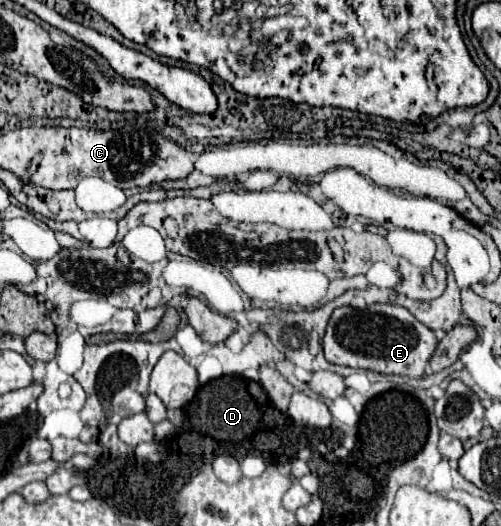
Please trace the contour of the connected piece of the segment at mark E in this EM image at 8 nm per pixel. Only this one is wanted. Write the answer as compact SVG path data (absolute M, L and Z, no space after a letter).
M373 304L363 310L341 306L331 314L323 336L323 354L331 364L411 378L425 374L435 346L437 338L433 330L421 324L409 310L395 304Z

